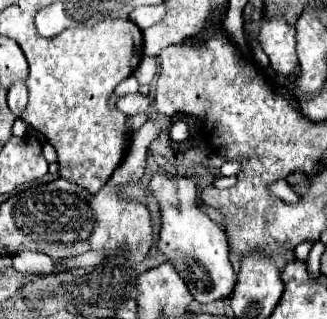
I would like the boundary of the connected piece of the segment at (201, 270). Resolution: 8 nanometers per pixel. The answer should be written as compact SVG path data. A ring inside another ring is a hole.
M154 173L148 189L160 203L162 227L158 251L180 273L192 297L200 303L214 303L230 297L236 285L236 273L228 259L226 233L200 207L196 177L170 177L164 173Z

